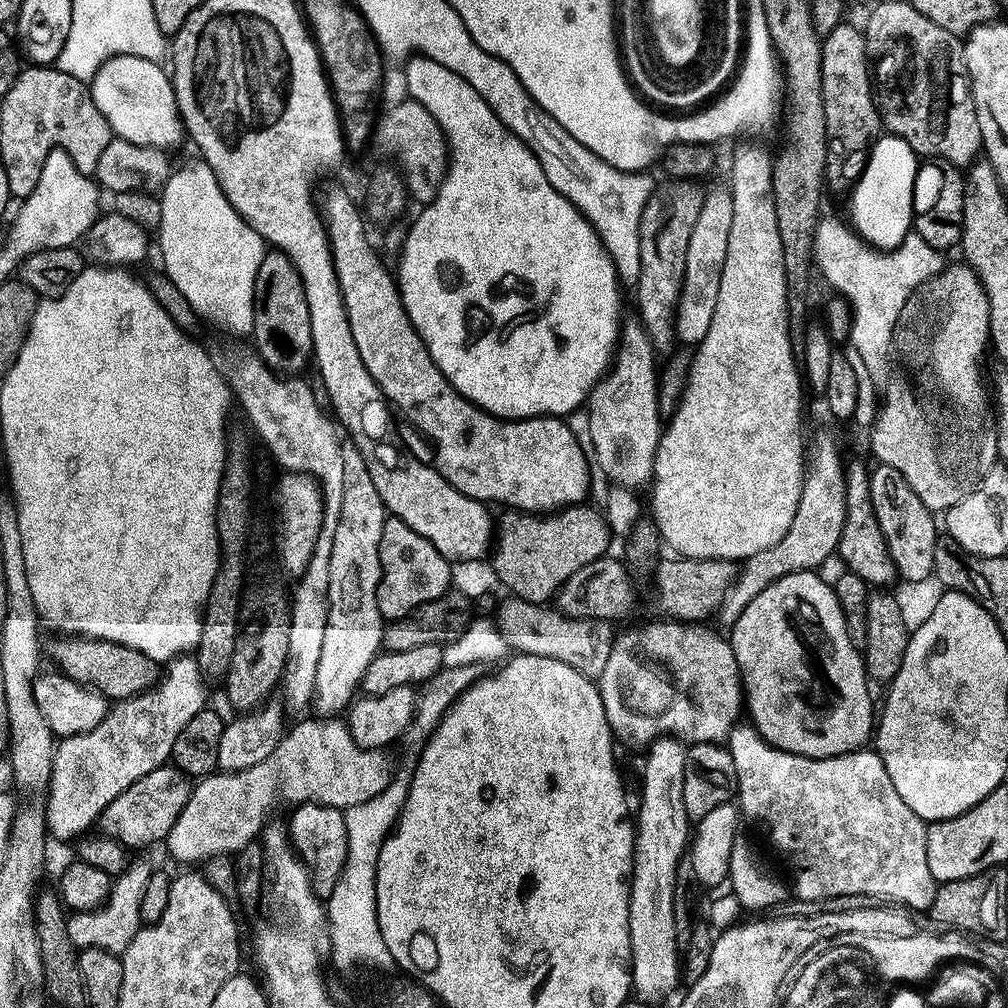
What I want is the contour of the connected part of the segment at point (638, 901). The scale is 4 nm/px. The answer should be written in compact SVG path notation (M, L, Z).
M673 736L657 737L651 741L642 776L642 802L636 817L633 841L633 873L630 877L629 900L630 944L632 962L633 995L644 1002L658 1002L670 995L678 980L680 982L680 953L677 950L676 928L674 928L674 888L677 868L685 857L692 834L692 821L686 814L683 801L685 758L687 747Z

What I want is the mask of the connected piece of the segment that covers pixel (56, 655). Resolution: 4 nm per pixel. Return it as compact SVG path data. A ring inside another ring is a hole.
M60 636L56 639L50 646L50 654L56 660L59 671L85 687L95 688L107 699L116 702L129 700L151 689L162 675L159 661L132 647L88 637Z

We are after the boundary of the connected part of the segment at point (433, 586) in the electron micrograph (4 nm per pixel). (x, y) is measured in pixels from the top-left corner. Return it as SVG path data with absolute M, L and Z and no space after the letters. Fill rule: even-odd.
M385 519L380 543L380 585L378 610L385 621L399 622L411 617L412 611L449 591L452 583L452 564L422 534L410 530L406 522Z

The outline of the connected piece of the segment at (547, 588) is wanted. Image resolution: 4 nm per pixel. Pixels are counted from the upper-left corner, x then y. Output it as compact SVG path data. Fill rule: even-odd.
M573 506L571 508L562 508L558 512L544 515L520 514L515 518L516 521L508 528L508 533L504 536L504 541L491 553L490 563L493 570L499 576L499 583L505 588L508 587L513 597L526 602L535 604L548 604L559 592L570 574L582 570L582 566L593 564L596 560L605 555L608 548L608 538L610 531L605 517L595 512L589 506Z

